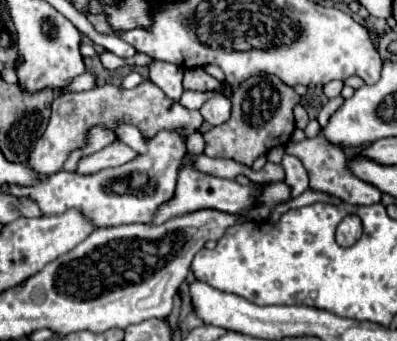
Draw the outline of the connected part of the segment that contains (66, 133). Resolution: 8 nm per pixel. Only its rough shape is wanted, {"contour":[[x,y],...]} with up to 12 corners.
{"contour":[[154,82],[66,92],[28,160],[38,174],[62,168],[88,132],[118,124],[144,138],[188,136],[198,110],[174,104]]}

